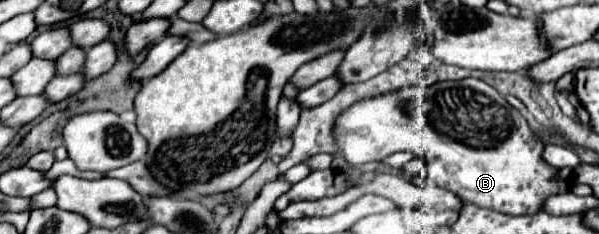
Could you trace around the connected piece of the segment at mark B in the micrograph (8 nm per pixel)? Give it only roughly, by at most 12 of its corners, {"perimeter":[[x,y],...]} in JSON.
{"perimeter":[[489,83],[339,113],[353,165],[397,151],[469,203],[535,215],[569,179]]}

